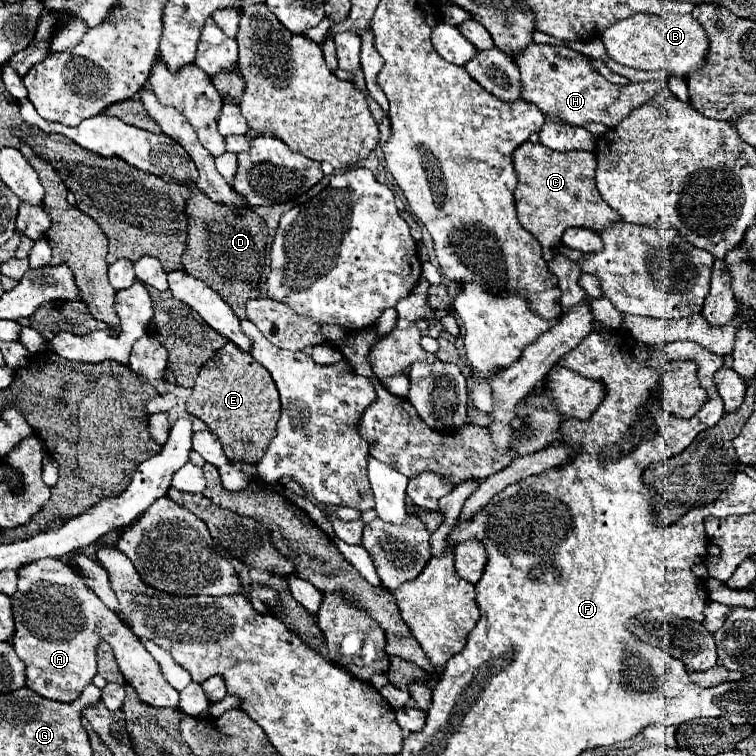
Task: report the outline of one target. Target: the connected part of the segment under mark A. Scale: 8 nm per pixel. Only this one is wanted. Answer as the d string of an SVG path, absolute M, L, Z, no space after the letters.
M43 558L33 564L27 564L19 568L19 588L15 592L13 600L13 616L15 616L15 636L13 636L13 648L17 656L25 662L27 672L27 688L37 692L43 698L59 700L59 702L73 702L79 698L83 688L91 684L93 676L97 674L97 646L99 640L105 640L113 646L117 664L127 680L131 684L139 698L151 706L157 708L177 708L179 706L179 692L163 678L163 672L159 664L153 660L153 656L143 648L143 644L137 640L137 636L121 622L121 618L111 612L95 594L91 588L85 586L83 578L79 574L59 562L57 558Z

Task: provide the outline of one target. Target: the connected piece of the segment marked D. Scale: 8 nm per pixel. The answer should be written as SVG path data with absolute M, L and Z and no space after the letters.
M195 186L191 188L191 198L187 202L189 216L189 236L187 252L183 254L185 272L203 280L211 286L241 320L247 318L245 302L259 298L259 282L267 268L267 224L251 208L243 216L235 216L227 206L219 206L205 198Z

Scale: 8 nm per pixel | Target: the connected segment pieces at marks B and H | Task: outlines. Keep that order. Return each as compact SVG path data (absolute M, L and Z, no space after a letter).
M635 14L609 26L601 34L601 40L615 62L649 72L671 70L677 78L685 78L691 70L701 66L709 50L705 30L691 14Z
M531 44L517 60L523 84L523 100L535 104L541 112L553 114L557 120L585 126L587 122L601 122L607 128L617 126L633 108L643 106L651 100L657 90L663 90L665 82L637 82L627 86L615 86L605 80L587 60L587 56L549 44Z

